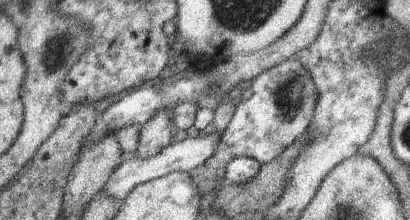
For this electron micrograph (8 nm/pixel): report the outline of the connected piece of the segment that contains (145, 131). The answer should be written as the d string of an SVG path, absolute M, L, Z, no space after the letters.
M159 110L143 124L134 156L138 159L154 158L173 143L174 131L170 111Z

